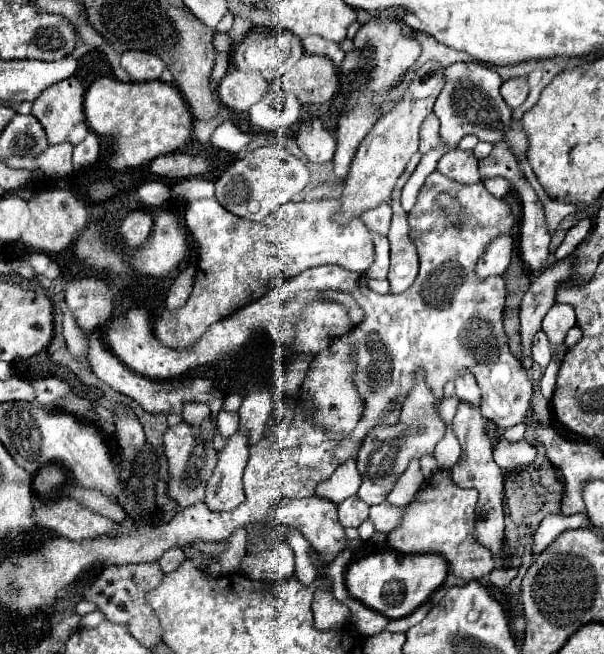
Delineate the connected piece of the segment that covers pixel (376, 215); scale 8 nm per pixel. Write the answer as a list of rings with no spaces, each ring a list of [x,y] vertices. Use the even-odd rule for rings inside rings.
[[[380,203],[378,207],[364,211],[360,215],[360,219],[366,223],[366,227],[370,227],[372,231],[376,231],[384,237],[388,235],[388,229],[390,229],[390,217],[392,217],[392,209],[388,203]]]

